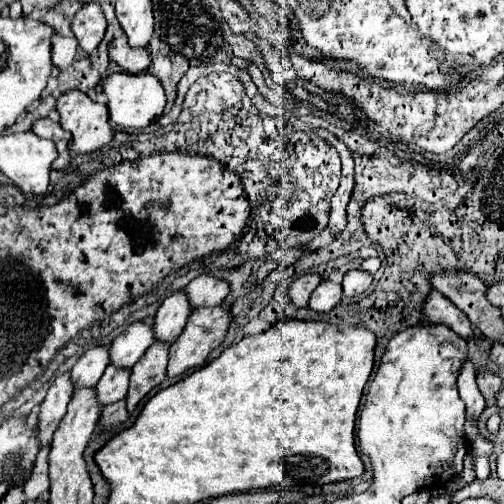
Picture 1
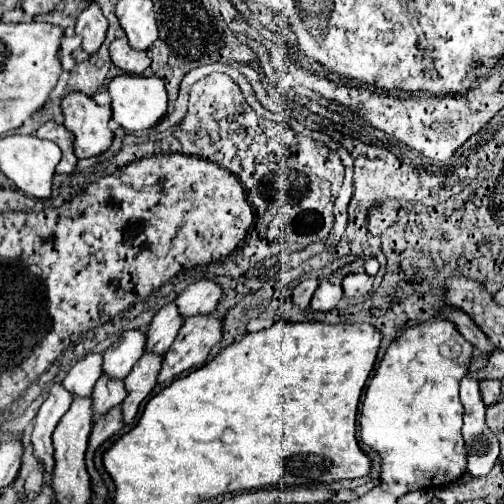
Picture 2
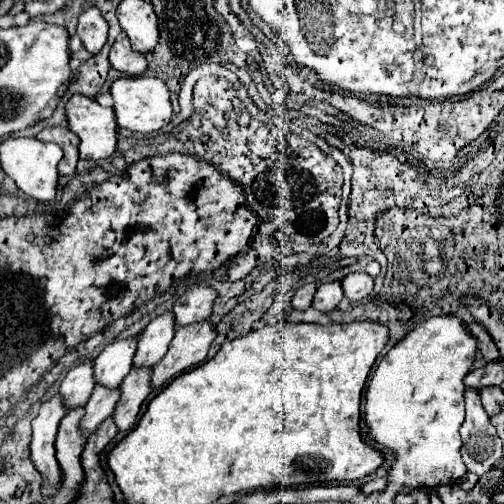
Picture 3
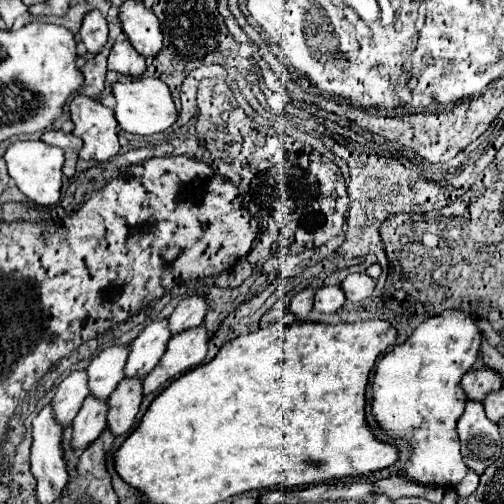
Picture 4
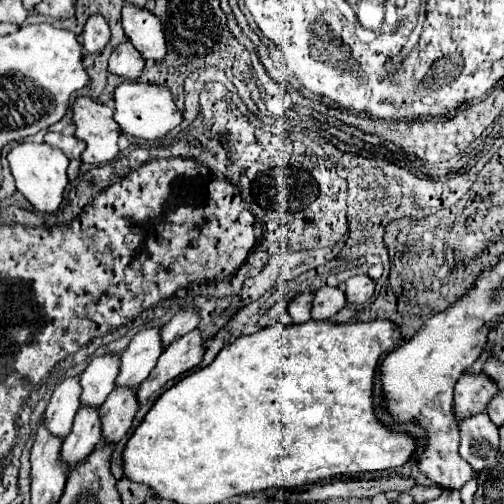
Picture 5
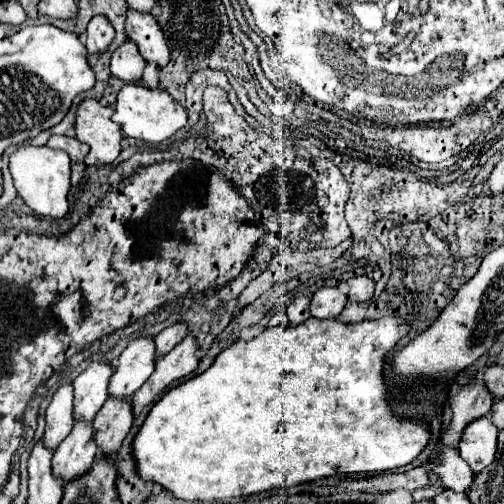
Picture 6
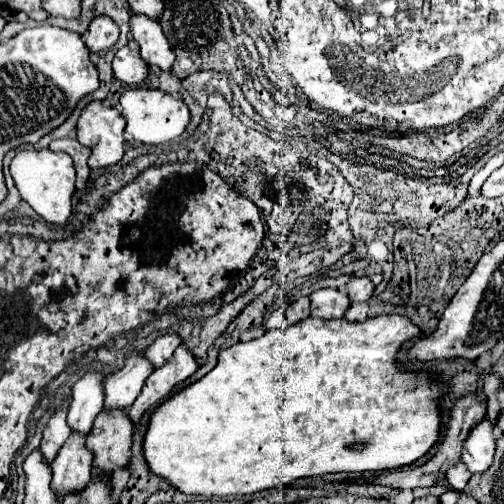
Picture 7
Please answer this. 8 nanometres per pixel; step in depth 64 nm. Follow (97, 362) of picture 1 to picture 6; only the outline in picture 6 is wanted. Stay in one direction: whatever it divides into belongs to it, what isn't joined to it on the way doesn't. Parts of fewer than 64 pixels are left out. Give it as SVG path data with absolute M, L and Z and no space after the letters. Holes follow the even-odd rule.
M64 384L54 392L52 402L46 408L44 444L48 448L58 448L58 444L70 434L72 424L74 424L72 408L74 408L72 384Z

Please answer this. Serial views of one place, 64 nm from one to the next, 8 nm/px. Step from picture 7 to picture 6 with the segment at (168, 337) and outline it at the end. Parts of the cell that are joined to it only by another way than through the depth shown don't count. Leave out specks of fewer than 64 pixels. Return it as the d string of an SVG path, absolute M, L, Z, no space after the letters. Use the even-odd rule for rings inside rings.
M176 322L168 328L164 328L154 340L156 340L156 354L164 356L166 352L170 352L188 332L188 324L186 322Z

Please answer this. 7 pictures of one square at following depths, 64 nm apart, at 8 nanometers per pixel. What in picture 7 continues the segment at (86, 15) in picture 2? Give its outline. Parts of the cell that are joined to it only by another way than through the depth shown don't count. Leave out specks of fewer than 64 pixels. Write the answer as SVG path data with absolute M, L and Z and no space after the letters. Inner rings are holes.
M98 16L90 22L84 42L86 42L90 52L102 52L102 50L108 50L116 44L118 34L120 34L120 30L112 18Z

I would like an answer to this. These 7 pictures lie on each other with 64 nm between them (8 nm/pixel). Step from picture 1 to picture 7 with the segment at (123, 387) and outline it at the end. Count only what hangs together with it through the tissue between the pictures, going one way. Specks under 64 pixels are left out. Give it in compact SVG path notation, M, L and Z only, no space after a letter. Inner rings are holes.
M72 432L52 460L52 488L60 500L68 492L80 492L92 480L92 452L84 448L86 436Z

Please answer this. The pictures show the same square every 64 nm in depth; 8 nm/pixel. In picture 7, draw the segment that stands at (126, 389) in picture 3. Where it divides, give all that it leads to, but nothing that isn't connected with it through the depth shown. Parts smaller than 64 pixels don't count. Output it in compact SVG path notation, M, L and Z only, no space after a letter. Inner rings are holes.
M102 410L96 416L92 432L88 434L88 448L94 452L94 476L108 476L116 468L124 468L132 444L132 420L126 410Z

